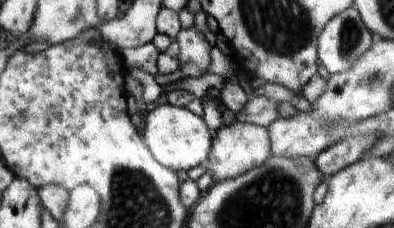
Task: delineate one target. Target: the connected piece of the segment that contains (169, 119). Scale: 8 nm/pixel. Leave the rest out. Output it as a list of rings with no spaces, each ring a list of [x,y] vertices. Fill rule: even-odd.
[[[164,102],[156,110],[144,114],[142,138],[152,148],[152,154],[156,156],[156,160],[160,160],[164,166],[168,166],[172,170],[188,172],[190,168],[194,168],[198,164],[206,166],[212,156],[212,148],[216,144],[214,136],[216,136],[216,132],[212,132],[206,118],[198,116],[196,112],[192,112],[188,108],[172,106],[170,102]]]

